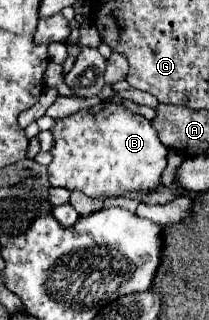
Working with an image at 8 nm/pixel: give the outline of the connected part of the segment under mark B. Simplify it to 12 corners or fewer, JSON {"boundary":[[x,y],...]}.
{"boundary":[[99,102],[57,120],[49,182],[149,194],[169,152],[153,124]]}

